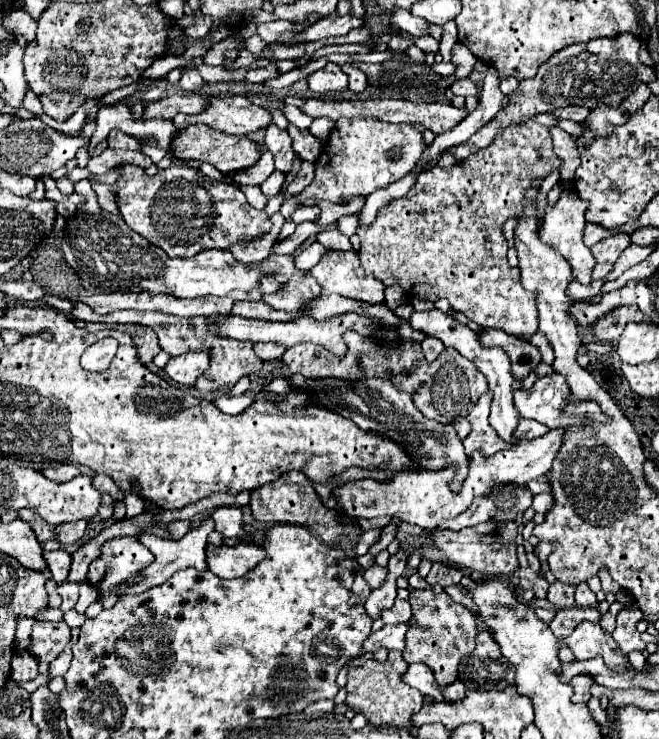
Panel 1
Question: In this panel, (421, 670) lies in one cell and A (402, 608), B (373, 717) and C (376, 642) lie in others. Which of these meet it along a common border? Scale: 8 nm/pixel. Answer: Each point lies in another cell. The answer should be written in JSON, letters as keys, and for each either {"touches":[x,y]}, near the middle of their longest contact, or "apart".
{"A":"apart","B":{"touches":[410,684]},"C":"apart"}

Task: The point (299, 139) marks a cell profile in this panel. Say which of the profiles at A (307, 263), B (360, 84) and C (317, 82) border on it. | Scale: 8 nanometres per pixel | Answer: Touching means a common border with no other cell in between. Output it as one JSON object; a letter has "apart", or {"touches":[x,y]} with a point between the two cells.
{"A":"apart","B":"apart","C":"apart"}

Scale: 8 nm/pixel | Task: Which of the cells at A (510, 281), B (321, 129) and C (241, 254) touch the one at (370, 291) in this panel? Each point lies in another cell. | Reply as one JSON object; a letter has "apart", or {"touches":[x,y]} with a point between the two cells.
{"A":{"touches":[369,272]},"B":"apart","C":"apart"}

